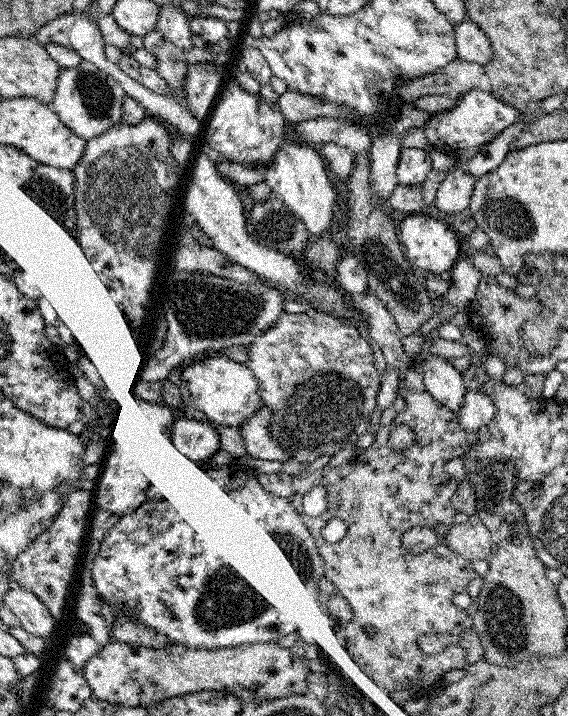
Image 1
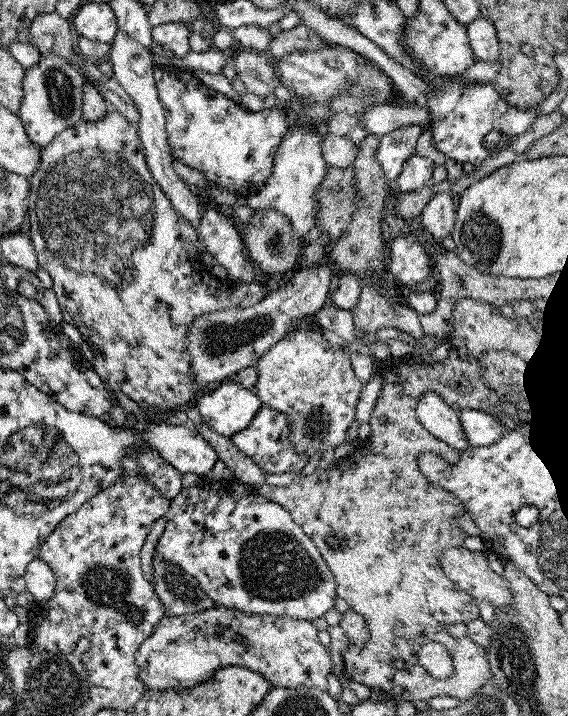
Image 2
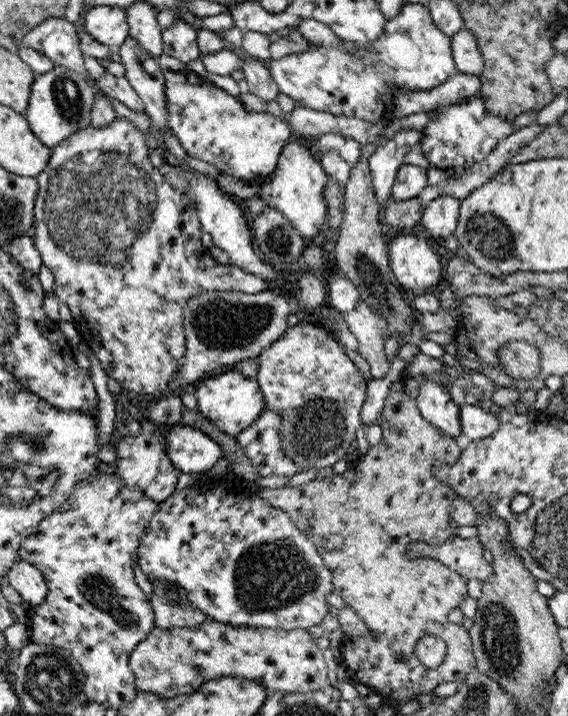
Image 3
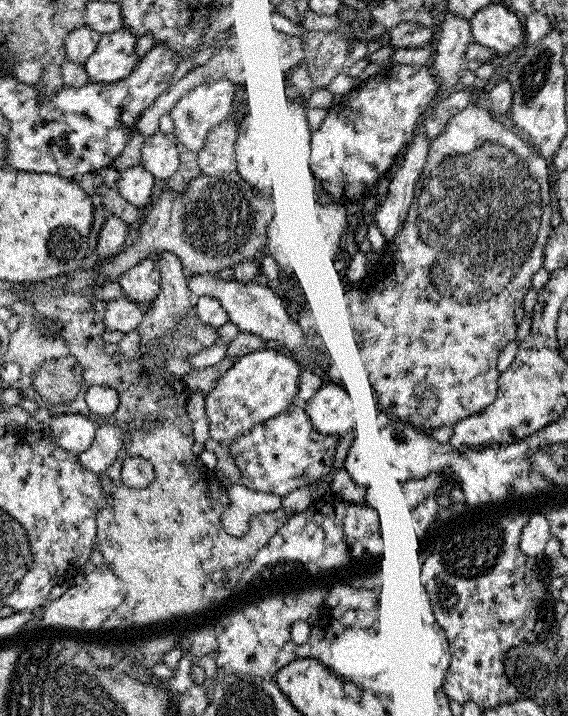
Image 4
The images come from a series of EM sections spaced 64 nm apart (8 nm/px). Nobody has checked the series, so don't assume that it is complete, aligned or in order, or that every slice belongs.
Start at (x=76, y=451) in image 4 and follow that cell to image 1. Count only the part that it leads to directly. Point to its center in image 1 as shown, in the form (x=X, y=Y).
(x=477, y=410)

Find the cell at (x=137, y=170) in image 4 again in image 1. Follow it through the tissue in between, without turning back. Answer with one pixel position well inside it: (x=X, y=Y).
(x=414, y=166)

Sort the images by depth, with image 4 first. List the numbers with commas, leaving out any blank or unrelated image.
4, 2, 3, 1

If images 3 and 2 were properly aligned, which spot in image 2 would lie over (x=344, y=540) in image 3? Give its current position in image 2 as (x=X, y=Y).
(x=340, y=538)

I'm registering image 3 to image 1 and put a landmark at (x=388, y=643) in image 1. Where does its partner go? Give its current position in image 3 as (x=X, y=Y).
(x=393, y=648)

